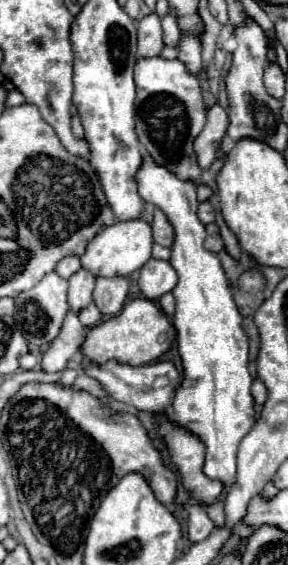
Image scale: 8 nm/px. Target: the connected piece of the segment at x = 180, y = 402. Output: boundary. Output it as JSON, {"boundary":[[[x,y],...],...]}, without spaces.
{"boundary":[[[149,154],[143,156],[135,180],[139,196],[163,210],[175,230],[169,262],[179,276],[179,282],[173,288],[173,326],[177,330],[177,350],[183,362],[183,382],[173,400],[173,420],[205,442],[207,458],[203,472],[209,478],[221,480],[227,494],[235,480],[237,446],[255,424],[255,402],[251,396],[253,378],[247,370],[249,344],[243,332],[243,318],[233,302],[233,294],[217,254],[203,248],[205,226],[197,218],[199,200],[195,184],[191,180],[177,178],[165,166],[159,166]]]}

